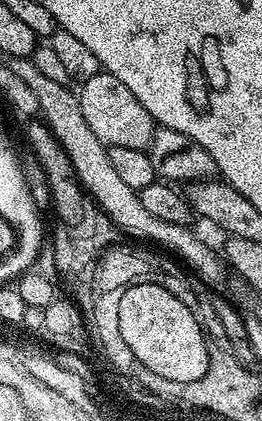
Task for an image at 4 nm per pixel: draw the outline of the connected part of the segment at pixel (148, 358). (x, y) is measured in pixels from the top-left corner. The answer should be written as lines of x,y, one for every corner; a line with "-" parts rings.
137,284
121,296
121,308
117,308
117,320
121,323
121,340
132,349
140,367
155,374
159,380
167,384
186,384
201,382
208,374
209,352
207,351
207,336
203,327
195,318
194,309
183,303
184,299
172,289
157,284

